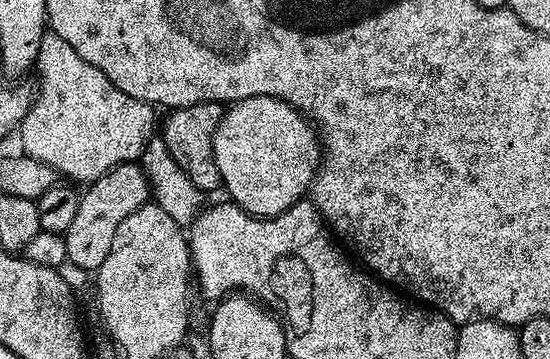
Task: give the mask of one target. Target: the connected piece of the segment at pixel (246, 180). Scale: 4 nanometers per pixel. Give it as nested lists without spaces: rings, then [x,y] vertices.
[[[252,96],[233,103],[223,113],[214,133],[214,151],[222,186],[230,193],[227,194],[229,201],[256,218],[271,218],[307,197],[322,161],[323,147],[320,145],[319,131],[294,106],[272,96]]]

